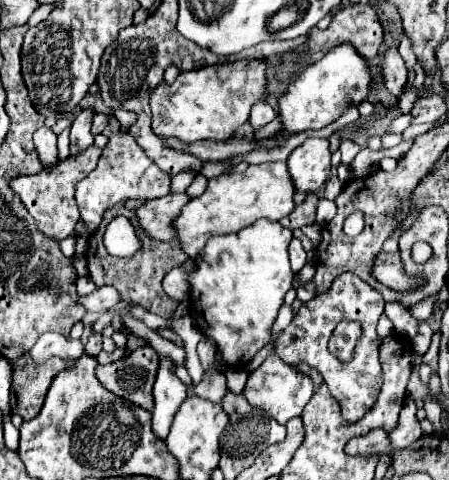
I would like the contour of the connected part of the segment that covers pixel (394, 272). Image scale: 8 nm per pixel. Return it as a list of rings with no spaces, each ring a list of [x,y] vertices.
[[[399,225],[399,229],[395,229],[393,235],[388,237],[383,244],[375,263],[373,263],[373,277],[389,289],[395,289],[399,293],[407,293],[407,291],[413,291],[419,285],[423,285],[425,279],[423,279],[423,275],[411,277],[405,273],[403,263],[401,263],[401,251],[399,251],[401,233]]]

